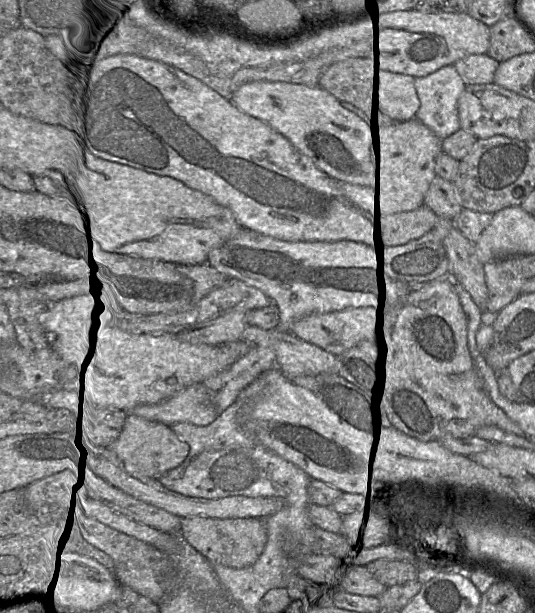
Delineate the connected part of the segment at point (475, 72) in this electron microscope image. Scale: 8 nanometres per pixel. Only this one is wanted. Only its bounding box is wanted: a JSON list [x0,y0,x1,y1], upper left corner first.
[454,54,499,85]

